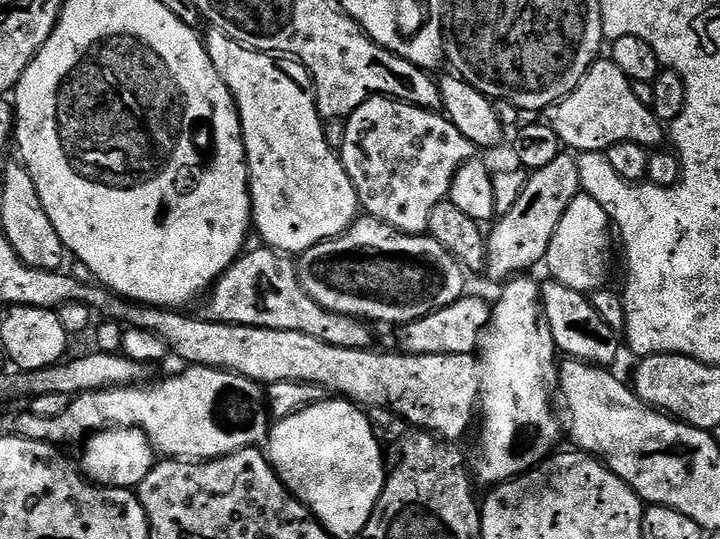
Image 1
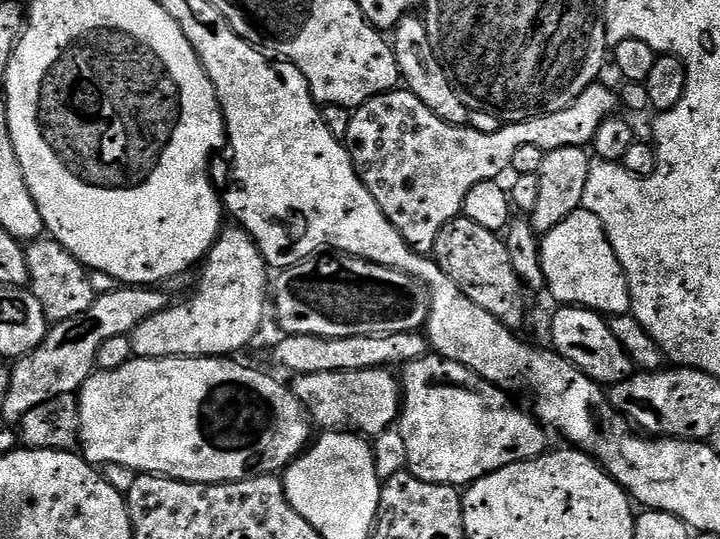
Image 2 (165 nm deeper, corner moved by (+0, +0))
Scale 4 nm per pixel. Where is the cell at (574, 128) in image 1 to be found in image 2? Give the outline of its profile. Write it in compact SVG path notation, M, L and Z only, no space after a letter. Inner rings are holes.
M597 82L582 90L582 94L578 94L578 98L574 98L574 102L566 106L566 110L535 116L517 124L505 123L494 134L482 134L471 126L451 124L438 118L438 114L434 114L434 110L430 110L430 106L426 106L426 102L422 102L412 92L393 90L370 98L353 111L346 147L357 176L366 186L366 190L370 190L374 202L378 202L382 214L386 214L394 230L402 234L402 238L411 248L421 254L428 254L435 249L442 226L463 213L466 194L470 194L470 190L474 190L478 182L500 180L503 172L507 173L511 169L514 153L521 146L538 146L545 153L566 146L584 148L591 145L598 134L598 126L617 115L617 112L617 89L607 88L603 82Z

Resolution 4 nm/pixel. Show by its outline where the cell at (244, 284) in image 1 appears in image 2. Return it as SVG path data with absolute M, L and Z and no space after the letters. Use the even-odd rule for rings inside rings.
M116 286L113 292L101 291L86 314L73 320L55 321L44 341L11 365L10 386L2 402L4 416L9 420L7 423L19 425L28 411L34 410L34 406L42 406L42 402L50 402L50 398L79 393L83 383L97 371L96 359L102 342L131 336L139 324L146 322L146 318L154 318L154 314L169 308L170 299L160 291L164 290L156 286Z

